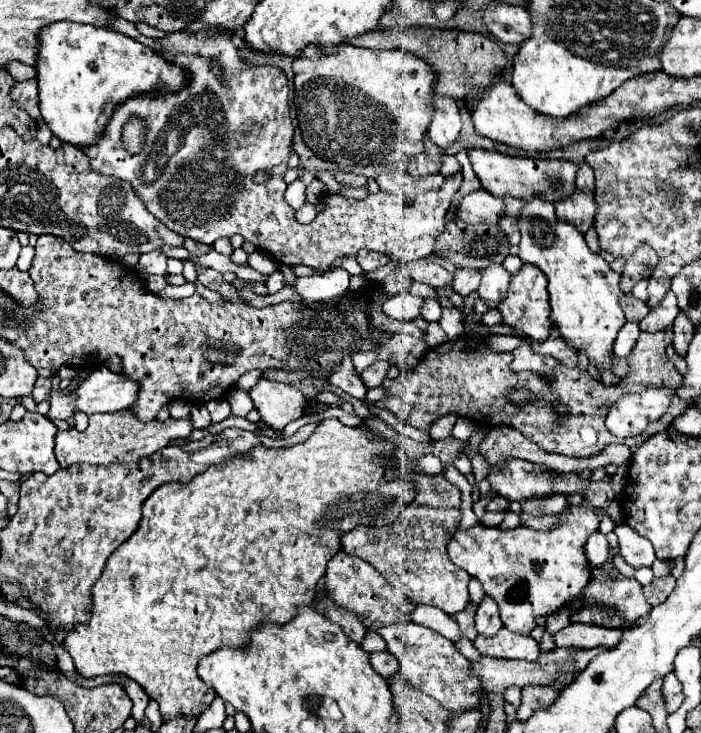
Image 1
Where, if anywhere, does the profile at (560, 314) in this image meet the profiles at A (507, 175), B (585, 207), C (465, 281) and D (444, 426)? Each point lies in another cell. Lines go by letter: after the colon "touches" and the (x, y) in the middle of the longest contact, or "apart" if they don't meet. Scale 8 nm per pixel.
A: touches (543, 198)
B: touches (566, 220)
C: apart
D: apart

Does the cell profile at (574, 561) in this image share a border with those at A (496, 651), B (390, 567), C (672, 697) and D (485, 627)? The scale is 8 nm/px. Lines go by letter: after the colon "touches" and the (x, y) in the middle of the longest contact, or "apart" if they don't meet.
A: touches (515, 631)
B: touches (450, 558)
C: apart
D: touches (498, 607)

